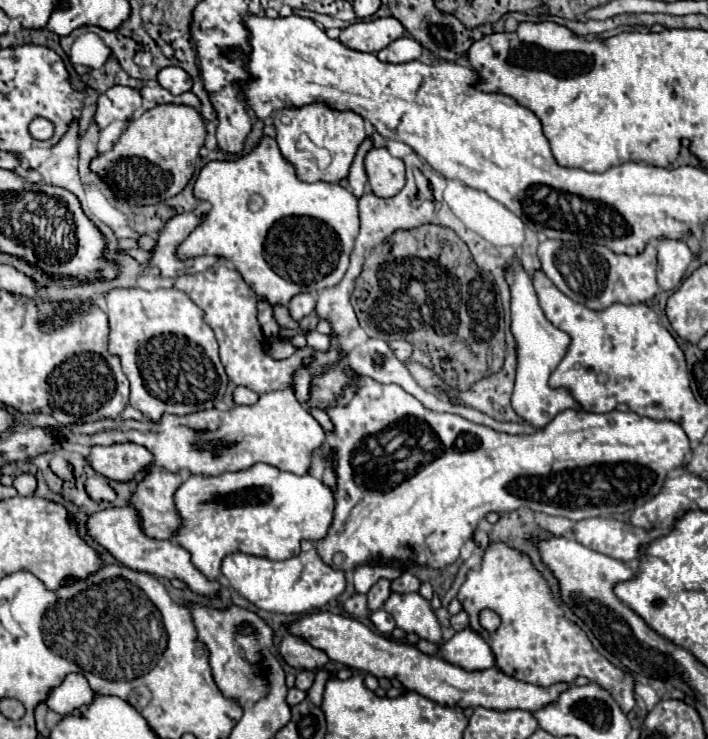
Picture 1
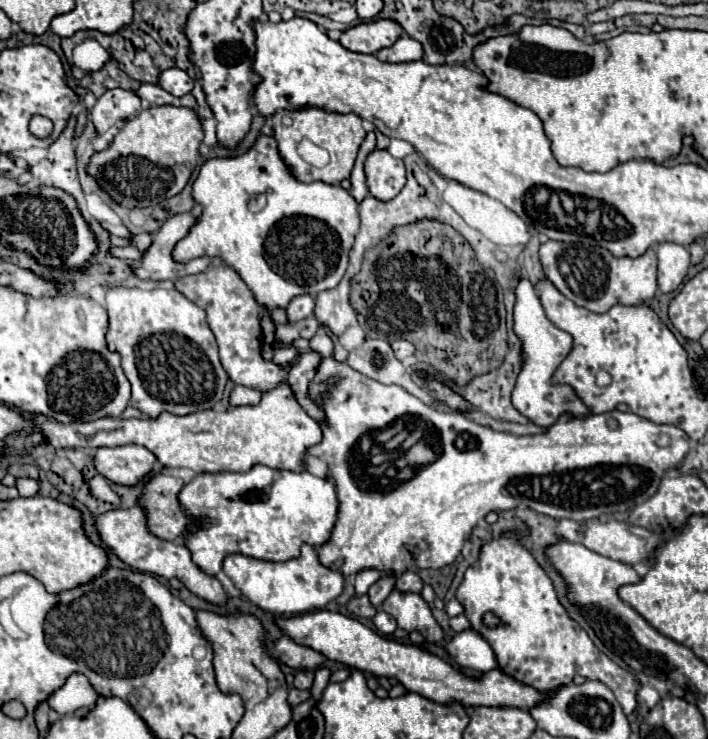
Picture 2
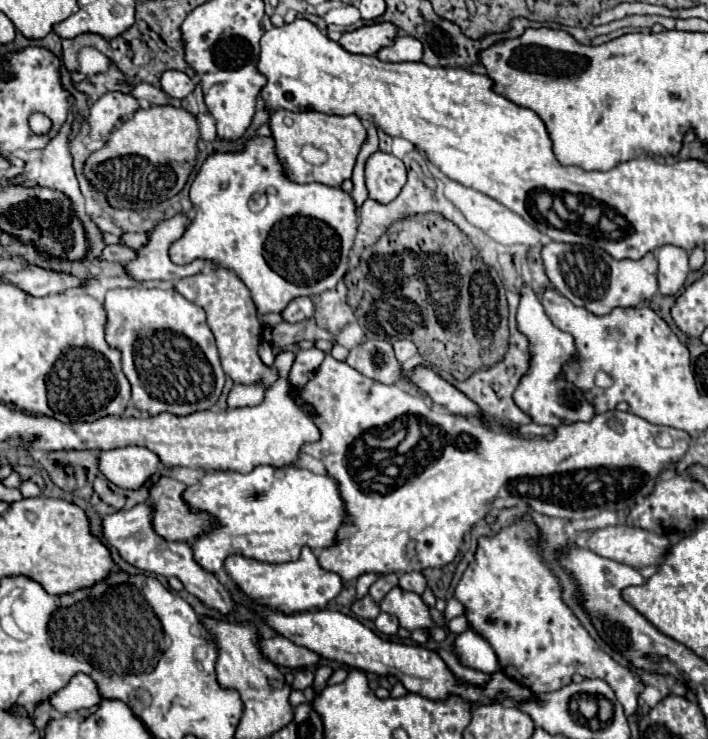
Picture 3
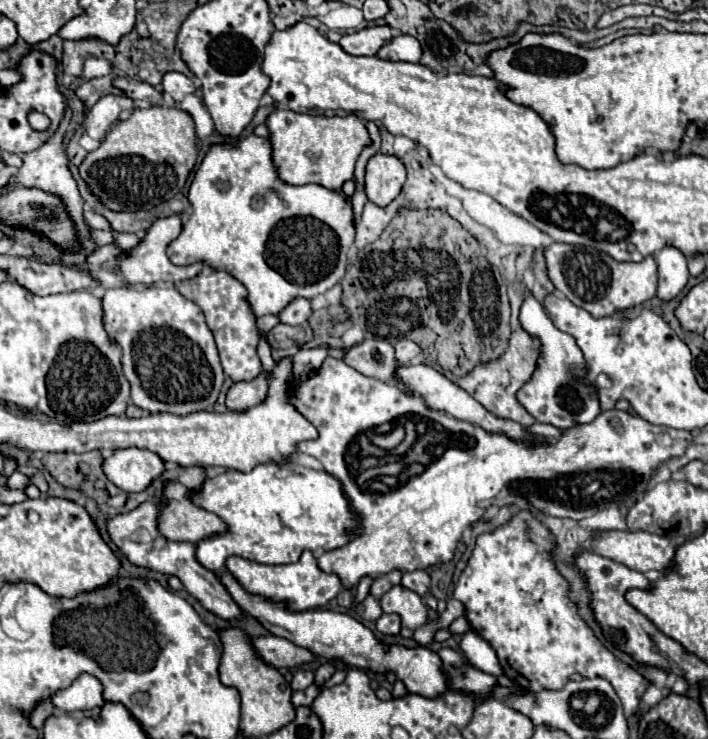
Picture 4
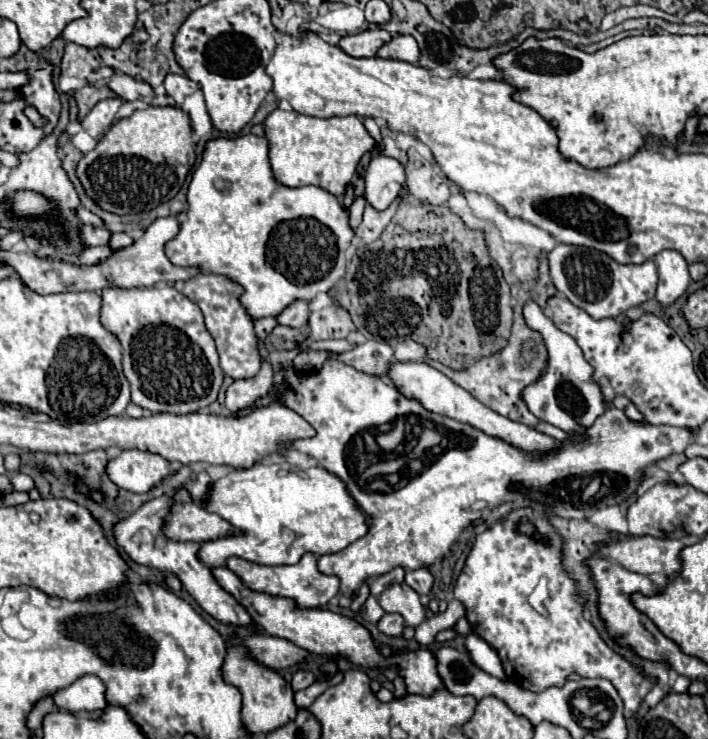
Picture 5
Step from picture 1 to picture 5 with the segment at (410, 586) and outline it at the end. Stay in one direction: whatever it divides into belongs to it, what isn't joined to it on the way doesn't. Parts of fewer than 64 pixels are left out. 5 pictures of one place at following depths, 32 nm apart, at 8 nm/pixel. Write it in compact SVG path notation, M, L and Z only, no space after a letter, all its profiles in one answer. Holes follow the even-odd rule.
M418 568L418 570L408 570L406 572L406 584L412 586L420 596L430 594L434 586L434 576L428 568Z

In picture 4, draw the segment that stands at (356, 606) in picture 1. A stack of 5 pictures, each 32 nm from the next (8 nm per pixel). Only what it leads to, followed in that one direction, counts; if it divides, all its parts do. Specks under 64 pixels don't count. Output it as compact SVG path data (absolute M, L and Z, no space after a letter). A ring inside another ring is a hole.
M368 596L368 598L358 606L356 612L360 614L362 620L370 620L370 622L376 622L376 620L384 614L382 608L380 608L380 604L378 604L378 600L376 600L374 596Z

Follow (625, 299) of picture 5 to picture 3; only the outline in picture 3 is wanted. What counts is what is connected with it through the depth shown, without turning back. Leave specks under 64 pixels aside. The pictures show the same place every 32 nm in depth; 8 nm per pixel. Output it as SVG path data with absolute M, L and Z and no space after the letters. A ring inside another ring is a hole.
M550 242L542 248L542 258L552 286L572 304L586 308L596 316L610 314L614 308L636 308L650 300L658 290L658 264L652 252L640 260L614 260L602 248Z

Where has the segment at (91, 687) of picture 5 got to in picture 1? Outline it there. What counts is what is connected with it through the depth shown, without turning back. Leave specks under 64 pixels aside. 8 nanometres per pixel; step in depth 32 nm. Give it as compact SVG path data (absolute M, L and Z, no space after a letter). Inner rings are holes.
M68 674L64 682L54 688L46 700L48 708L58 714L72 714L82 706L90 706L94 702L94 692L88 680L82 674Z

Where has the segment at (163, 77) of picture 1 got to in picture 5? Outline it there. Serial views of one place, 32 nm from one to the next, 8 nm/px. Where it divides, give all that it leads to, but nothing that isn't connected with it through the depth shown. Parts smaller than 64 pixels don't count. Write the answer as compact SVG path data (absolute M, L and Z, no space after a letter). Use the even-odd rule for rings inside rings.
M170 74L170 76L166 76L164 88L166 88L168 96L170 96L176 104L182 104L186 96L190 96L190 94L194 94L194 92L200 90L196 82L188 80L188 78L182 76L182 74Z

